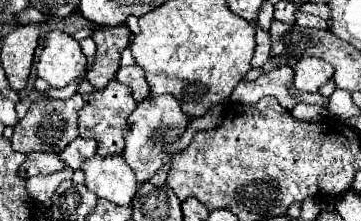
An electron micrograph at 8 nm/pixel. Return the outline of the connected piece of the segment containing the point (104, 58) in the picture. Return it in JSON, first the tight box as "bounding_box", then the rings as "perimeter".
{"bounding_box":[87,25,131,89],"perimeter":[[[127,25],[117,27],[97,27],[93,31],[93,41],[97,45],[95,65],[87,73],[89,83],[95,89],[103,89],[119,71],[119,57],[129,45],[131,29]]]}

